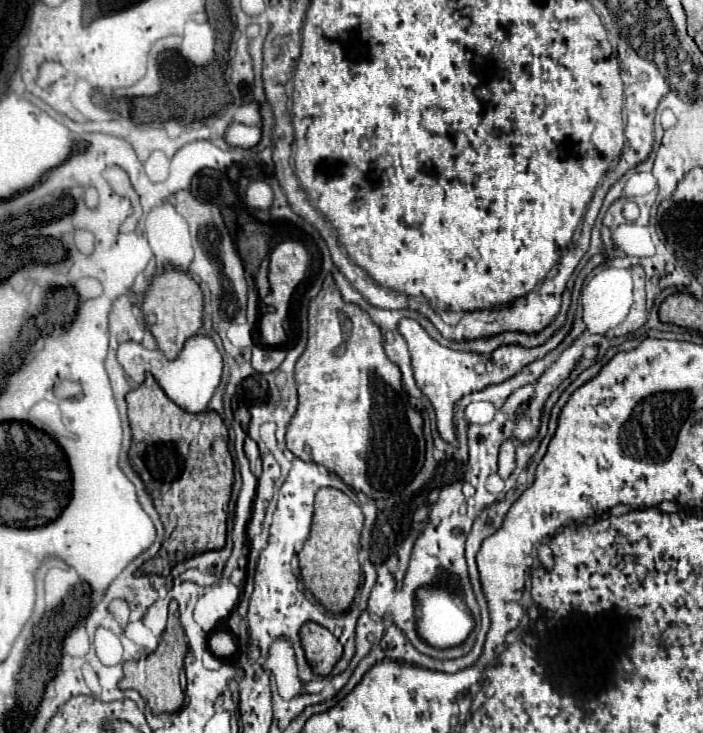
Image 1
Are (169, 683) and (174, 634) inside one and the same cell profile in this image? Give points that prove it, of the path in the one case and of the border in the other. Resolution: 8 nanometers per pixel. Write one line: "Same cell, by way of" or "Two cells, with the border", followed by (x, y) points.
Same cell, by way of (167, 659)

